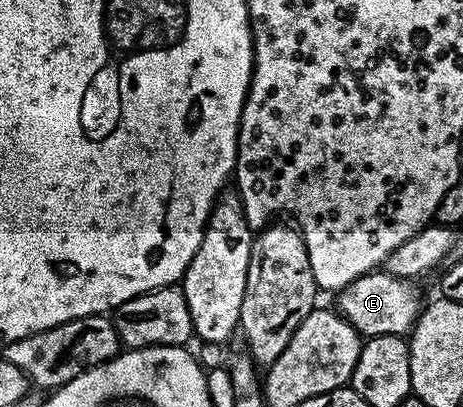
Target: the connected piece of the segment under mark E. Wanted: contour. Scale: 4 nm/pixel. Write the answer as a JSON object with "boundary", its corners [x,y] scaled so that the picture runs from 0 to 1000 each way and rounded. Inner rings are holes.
{"boundary":[[[829,663],[795,668],[767,693],[758,693],[734,717],[726,720],[726,764],[737,769],[767,811],[778,816],[782,828],[799,826],[864,826],[881,828],[898,801],[901,786],[909,776],[914,759],[914,735],[909,717],[890,686],[847,678]]]}

